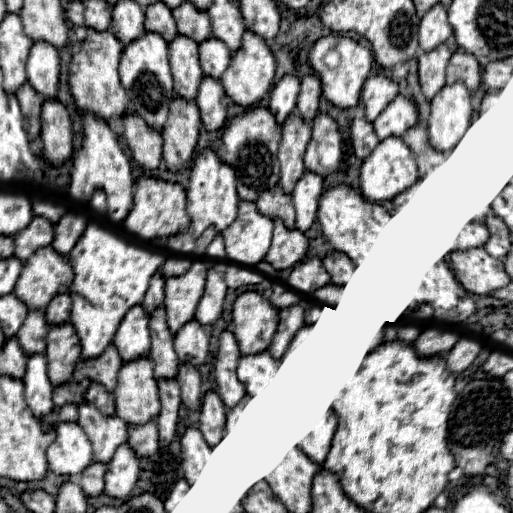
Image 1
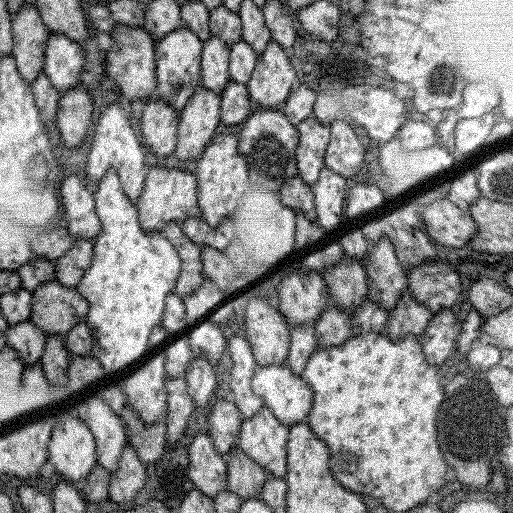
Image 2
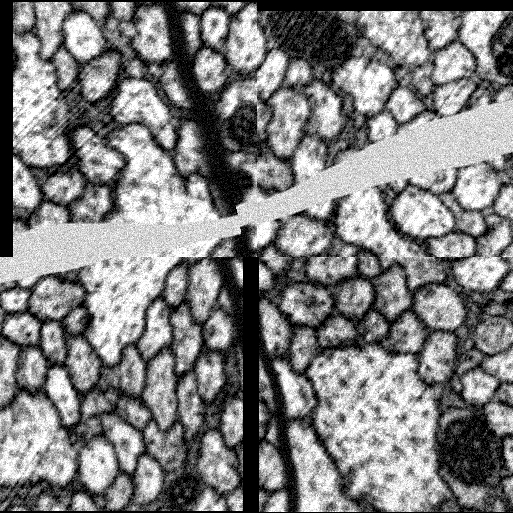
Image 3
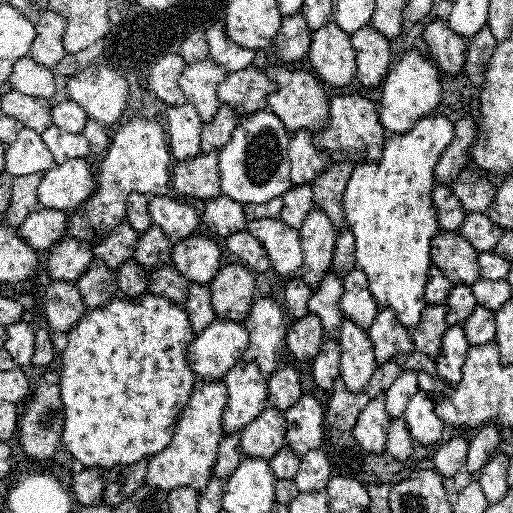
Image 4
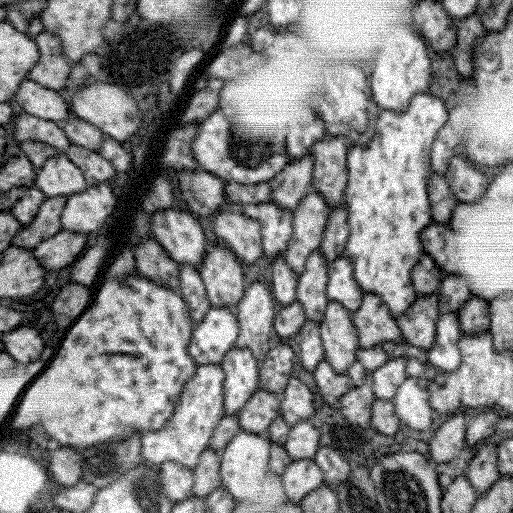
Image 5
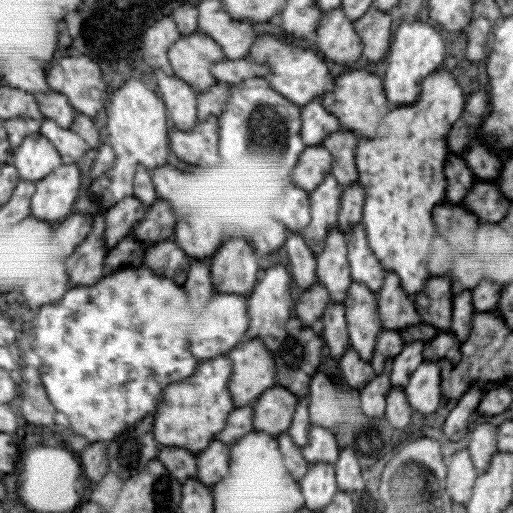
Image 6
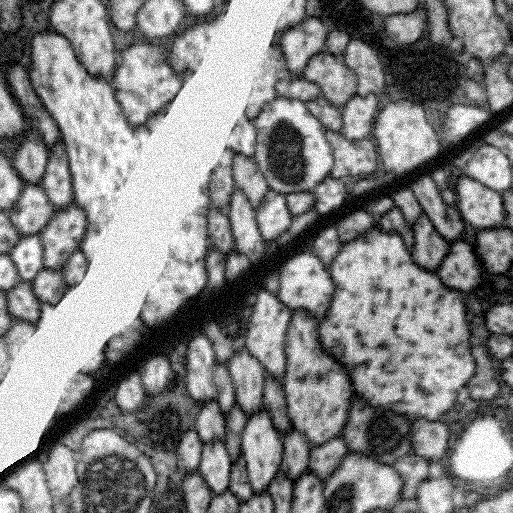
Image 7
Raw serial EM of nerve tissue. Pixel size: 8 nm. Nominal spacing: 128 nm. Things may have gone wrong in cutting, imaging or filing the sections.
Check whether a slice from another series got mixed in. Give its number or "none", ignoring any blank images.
none

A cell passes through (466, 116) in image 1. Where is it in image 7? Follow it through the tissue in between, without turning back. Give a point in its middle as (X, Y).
(492, 168)

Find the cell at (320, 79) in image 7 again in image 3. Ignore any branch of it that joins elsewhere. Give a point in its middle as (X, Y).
(291, 108)

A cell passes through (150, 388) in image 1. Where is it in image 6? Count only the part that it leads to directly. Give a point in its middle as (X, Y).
(362, 324)

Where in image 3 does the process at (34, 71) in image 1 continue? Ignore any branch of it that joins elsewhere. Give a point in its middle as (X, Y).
(83, 36)

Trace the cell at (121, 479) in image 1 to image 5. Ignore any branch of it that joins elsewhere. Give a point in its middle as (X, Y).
(354, 406)

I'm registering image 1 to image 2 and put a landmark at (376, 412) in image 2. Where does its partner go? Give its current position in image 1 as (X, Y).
(395, 415)

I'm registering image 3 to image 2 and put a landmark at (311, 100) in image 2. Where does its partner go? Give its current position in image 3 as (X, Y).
(283, 80)

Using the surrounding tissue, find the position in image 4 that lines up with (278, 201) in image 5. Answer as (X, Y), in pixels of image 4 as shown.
(287, 203)

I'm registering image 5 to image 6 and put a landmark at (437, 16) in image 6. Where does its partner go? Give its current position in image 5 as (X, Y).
(423, 11)

